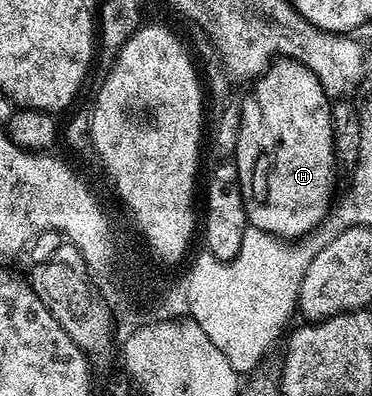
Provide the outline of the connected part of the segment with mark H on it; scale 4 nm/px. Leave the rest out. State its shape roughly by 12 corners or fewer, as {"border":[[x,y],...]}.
{"border":[[279,58],[240,103],[250,227],[283,241],[335,198],[332,99]]}

